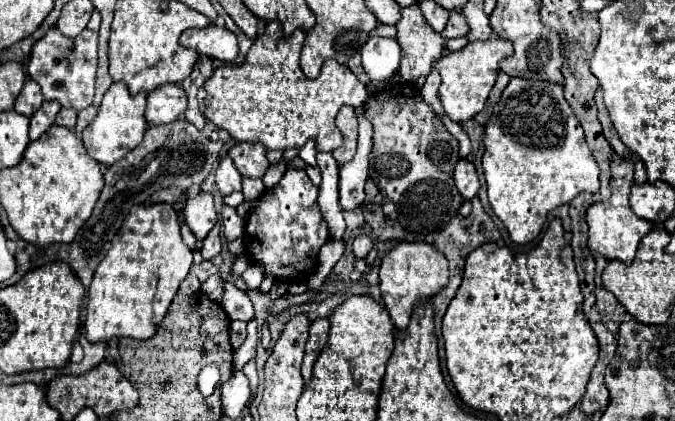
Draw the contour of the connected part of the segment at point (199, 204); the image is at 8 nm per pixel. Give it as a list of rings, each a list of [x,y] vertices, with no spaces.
[[[199,192],[195,198],[187,200],[185,204],[185,222],[197,240],[203,240],[209,230],[217,224],[217,210],[213,206],[213,196],[207,192]]]

